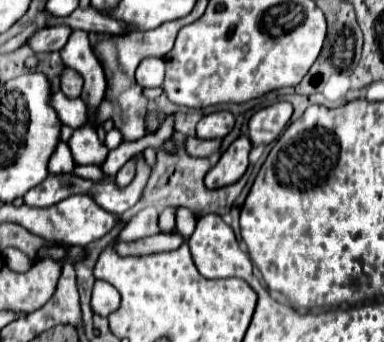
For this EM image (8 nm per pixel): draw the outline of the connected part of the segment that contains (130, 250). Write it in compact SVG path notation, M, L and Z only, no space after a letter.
M156 234L144 240L136 240L136 242L120 242L116 244L116 252L120 256L150 256L150 254L158 254L158 252L172 252L176 248L180 248L180 244L184 242L184 238L180 234Z

